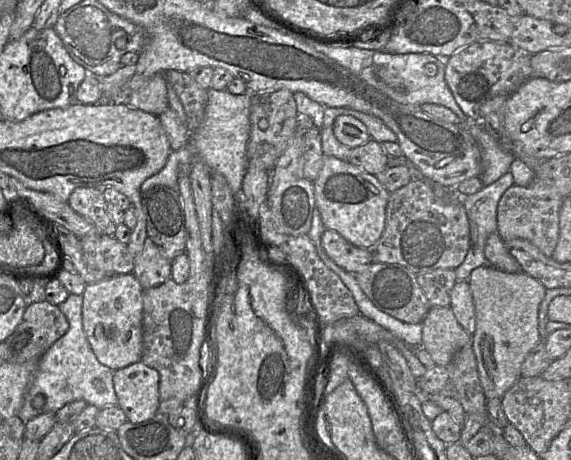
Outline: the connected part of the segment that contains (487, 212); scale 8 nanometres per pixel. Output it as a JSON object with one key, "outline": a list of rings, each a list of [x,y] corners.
{"outline":[[[510,172],[478,192],[462,196],[462,204],[470,225],[470,247],[464,261],[454,269],[456,282],[468,281],[471,272],[488,264],[485,245],[488,237],[497,232],[497,207],[503,193],[514,184]]]}

